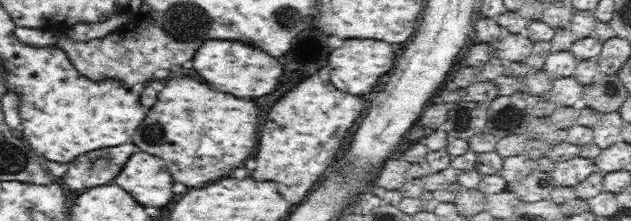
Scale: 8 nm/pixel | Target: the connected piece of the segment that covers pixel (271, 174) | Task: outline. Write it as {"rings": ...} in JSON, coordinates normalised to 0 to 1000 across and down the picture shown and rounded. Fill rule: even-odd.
{"rings":[[[507,308],[431,480],[422,579],[412,606],[403,814],[434,814],[447,833],[444,878],[460,923],[485,905],[485,878],[507,814],[507,787],[532,724],[548,597],[558,579],[574,498],[577,452],[571,452],[571,434],[539,416],[523,371],[523,308]]]}

